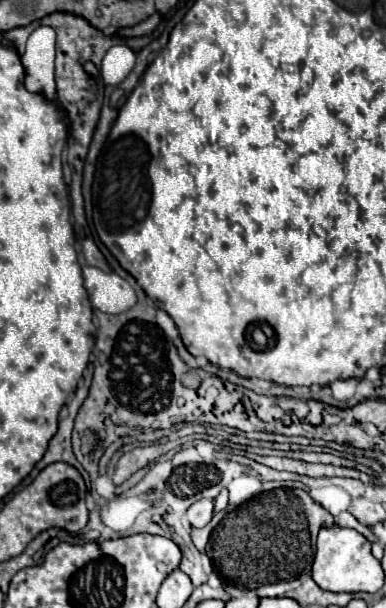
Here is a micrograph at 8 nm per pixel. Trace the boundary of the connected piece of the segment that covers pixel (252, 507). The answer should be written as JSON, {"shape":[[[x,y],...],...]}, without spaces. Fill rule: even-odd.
{"shape":[[[275,489],[261,493],[229,511],[209,539],[211,561],[227,585],[257,589],[267,583],[289,581],[311,571],[315,539],[321,527],[331,527],[333,515],[303,489]]]}

